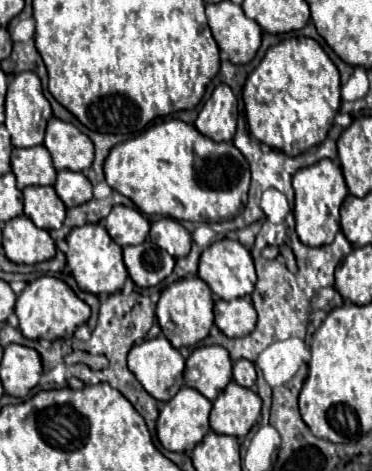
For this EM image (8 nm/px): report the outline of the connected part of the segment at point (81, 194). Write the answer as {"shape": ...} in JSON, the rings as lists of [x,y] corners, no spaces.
{"shape":[[[71,170],[57,172],[57,180],[55,180],[53,188],[67,208],[85,204],[93,198],[93,192],[91,192],[93,186],[91,186],[89,178],[81,172],[71,172]]]}

